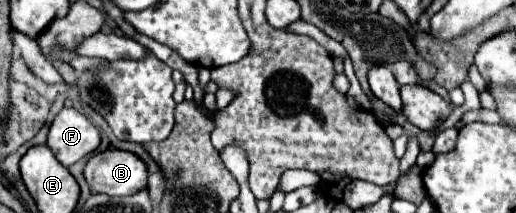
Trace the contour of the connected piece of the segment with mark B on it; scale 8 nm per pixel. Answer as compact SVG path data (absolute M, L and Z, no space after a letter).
M107 148L105 152L97 152L85 166L83 170L85 180L91 188L93 194L109 194L109 196L129 196L137 194L137 190L143 190L147 186L149 170L147 164L133 152L127 150L117 150L117 148Z

